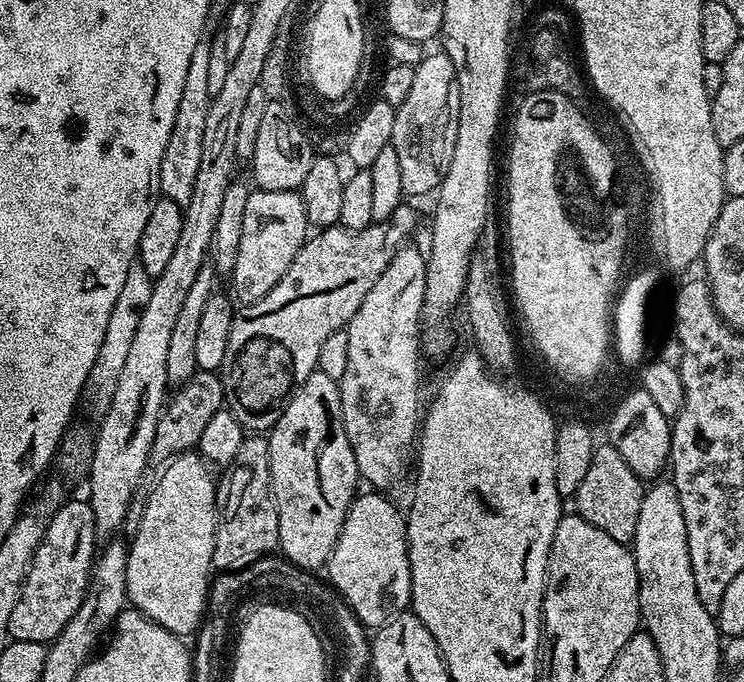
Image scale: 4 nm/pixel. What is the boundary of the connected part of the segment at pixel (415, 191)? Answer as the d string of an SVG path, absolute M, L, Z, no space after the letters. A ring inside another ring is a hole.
M442 50L433 56L425 55L414 67L414 82L406 102L396 109L392 145L402 169L402 190L405 197L435 193L450 170L456 145L456 115L460 109L460 95L456 85L454 62Z

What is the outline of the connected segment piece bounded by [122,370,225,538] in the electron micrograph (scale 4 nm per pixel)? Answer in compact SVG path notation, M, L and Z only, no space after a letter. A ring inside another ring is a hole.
M198 370L185 384L179 385L167 397L164 410L158 418L158 426L154 430L154 442L150 446L148 465L130 498L130 510L126 510L126 518L122 529L125 537L131 538L138 534L138 526L142 526L148 496L151 494L154 485L162 478L168 463L184 452L193 451L199 445L202 430L206 430L210 418L214 418L214 414L218 414L224 407L224 384L215 372Z

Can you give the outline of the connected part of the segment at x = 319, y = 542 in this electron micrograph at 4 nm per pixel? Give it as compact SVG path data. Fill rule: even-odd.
M319 370L312 372L310 378L293 392L290 402L282 410L282 418L278 418L266 439L270 450L272 496L278 510L279 551L297 569L323 569L338 542L338 534L342 534L342 522L346 522L348 507L358 495L356 484L360 480L354 450L350 450L350 438L346 438L346 426L342 422L342 398L337 380Z

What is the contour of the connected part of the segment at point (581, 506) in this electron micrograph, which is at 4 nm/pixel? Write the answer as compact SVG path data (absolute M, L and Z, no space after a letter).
M604 442L592 451L590 467L586 469L582 486L578 486L574 497L575 511L583 520L590 522L590 526L598 526L598 530L610 534L614 542L631 545L638 530L638 510L642 510L645 491L640 477L626 466L626 458L622 458L615 444Z

